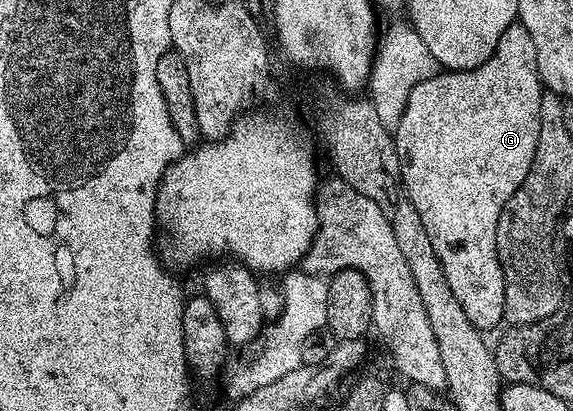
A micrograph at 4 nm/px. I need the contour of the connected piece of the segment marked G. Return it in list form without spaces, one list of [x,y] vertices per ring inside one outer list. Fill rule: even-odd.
[[[514,22],[511,27],[504,29],[504,37],[500,37],[500,45],[476,69],[467,71],[447,71],[443,70],[437,75],[433,75],[428,81],[420,81],[416,89],[408,97],[408,105],[404,109],[404,117],[400,117],[400,125],[393,128],[394,147],[398,150],[398,164],[402,174],[402,188],[406,190],[406,196],[416,205],[416,213],[420,213],[420,221],[424,225],[424,233],[432,237],[432,249],[436,249],[436,257],[440,257],[440,265],[444,269],[444,277],[448,277],[448,289],[460,301],[460,309],[468,316],[468,321],[477,327],[479,331],[489,332],[489,327],[500,324],[506,318],[504,309],[504,273],[498,260],[498,250],[496,249],[496,225],[500,221],[502,206],[520,189],[524,177],[528,177],[528,169],[532,169],[532,161],[536,157],[536,145],[540,137],[540,101],[544,94],[542,79],[538,75],[538,62],[536,61],[536,45],[532,41],[532,33],[524,29],[522,24]]]

